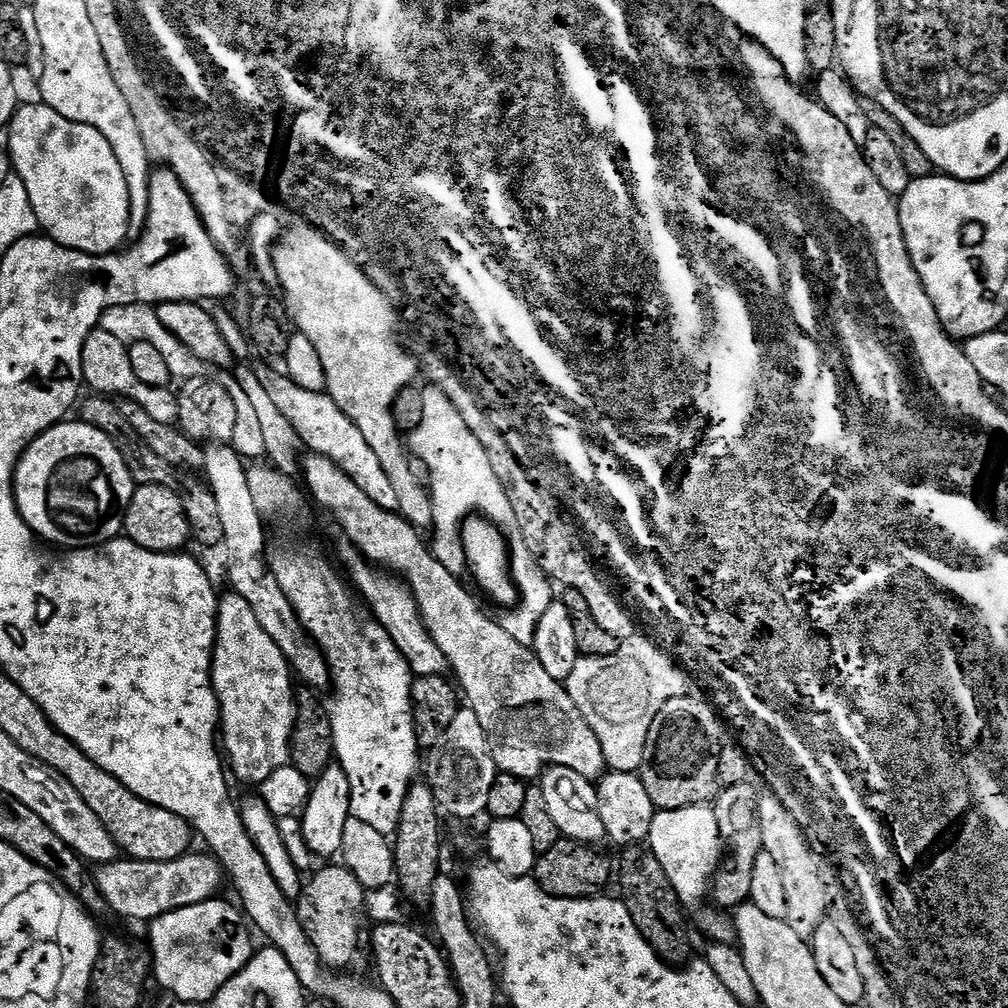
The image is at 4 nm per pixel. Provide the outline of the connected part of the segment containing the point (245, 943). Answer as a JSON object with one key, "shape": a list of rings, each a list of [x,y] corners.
{"shape":[[[213,898],[167,912],[151,921],[148,936],[152,939],[152,971],[154,980],[168,991],[169,997],[186,1002],[189,1006],[207,1005],[252,961],[253,929],[243,911],[235,903],[227,904],[221,898]]]}

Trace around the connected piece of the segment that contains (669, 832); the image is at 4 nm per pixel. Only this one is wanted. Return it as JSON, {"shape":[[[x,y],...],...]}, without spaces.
{"shape":[[[695,804],[689,808],[657,811],[646,844],[658,862],[662,862],[662,870],[666,870],[666,878],[670,878],[670,886],[674,886],[685,909],[692,910],[709,899],[710,881],[722,863],[722,841],[715,807]]]}

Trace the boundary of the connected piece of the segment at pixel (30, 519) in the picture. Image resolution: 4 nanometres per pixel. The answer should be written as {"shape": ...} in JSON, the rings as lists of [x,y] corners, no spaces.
{"shape":[[[83,422],[68,423],[43,432],[16,464],[16,508],[41,541],[64,550],[95,548],[123,533],[124,511],[138,485],[109,436]]]}

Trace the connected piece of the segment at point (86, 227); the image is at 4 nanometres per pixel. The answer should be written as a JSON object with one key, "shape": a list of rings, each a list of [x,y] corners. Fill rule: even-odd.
{"shape":[[[46,103],[38,106],[22,104],[8,125],[6,135],[8,152],[16,167],[13,168],[15,175],[26,182],[26,191],[34,205],[34,214],[38,214],[43,235],[91,256],[108,256],[125,247],[124,239],[130,236],[130,190],[126,190],[126,178],[122,174],[122,166],[118,166],[118,158],[114,158],[114,150],[110,150],[110,142],[106,142],[94,126],[72,124]]]}

